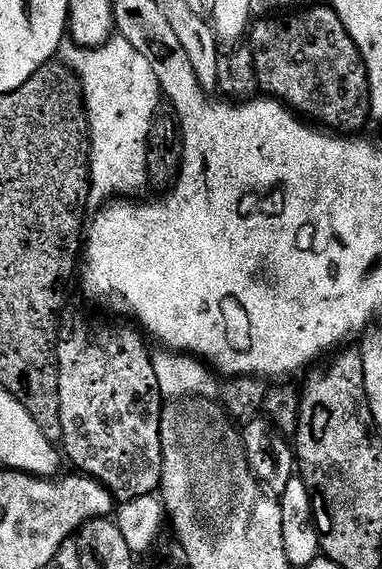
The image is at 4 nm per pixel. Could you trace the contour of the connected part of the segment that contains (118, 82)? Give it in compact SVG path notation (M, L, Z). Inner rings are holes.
M120 36L111 37L102 46L89 48L66 44L61 47L60 54L66 65L77 74L82 85L82 96L86 99L86 115L90 117L90 189L93 197L114 200L122 195L137 195L134 194L137 190L148 186L146 145L150 126L160 110L160 87L152 64Z

